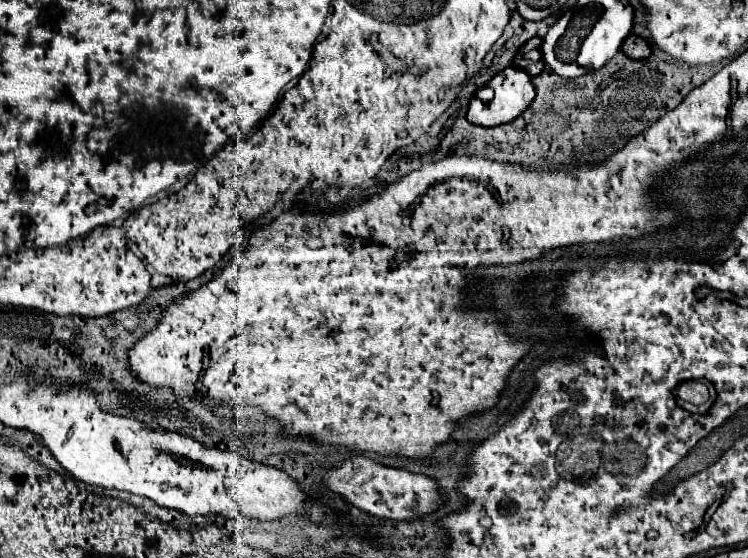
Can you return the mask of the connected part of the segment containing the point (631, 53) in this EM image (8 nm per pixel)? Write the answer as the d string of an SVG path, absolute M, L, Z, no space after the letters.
M630 34L626 40L624 40L624 46L622 46L622 52L628 56L628 58L634 58L634 60L642 60L642 58L648 58L650 56L650 46L644 38L636 36L636 34Z

